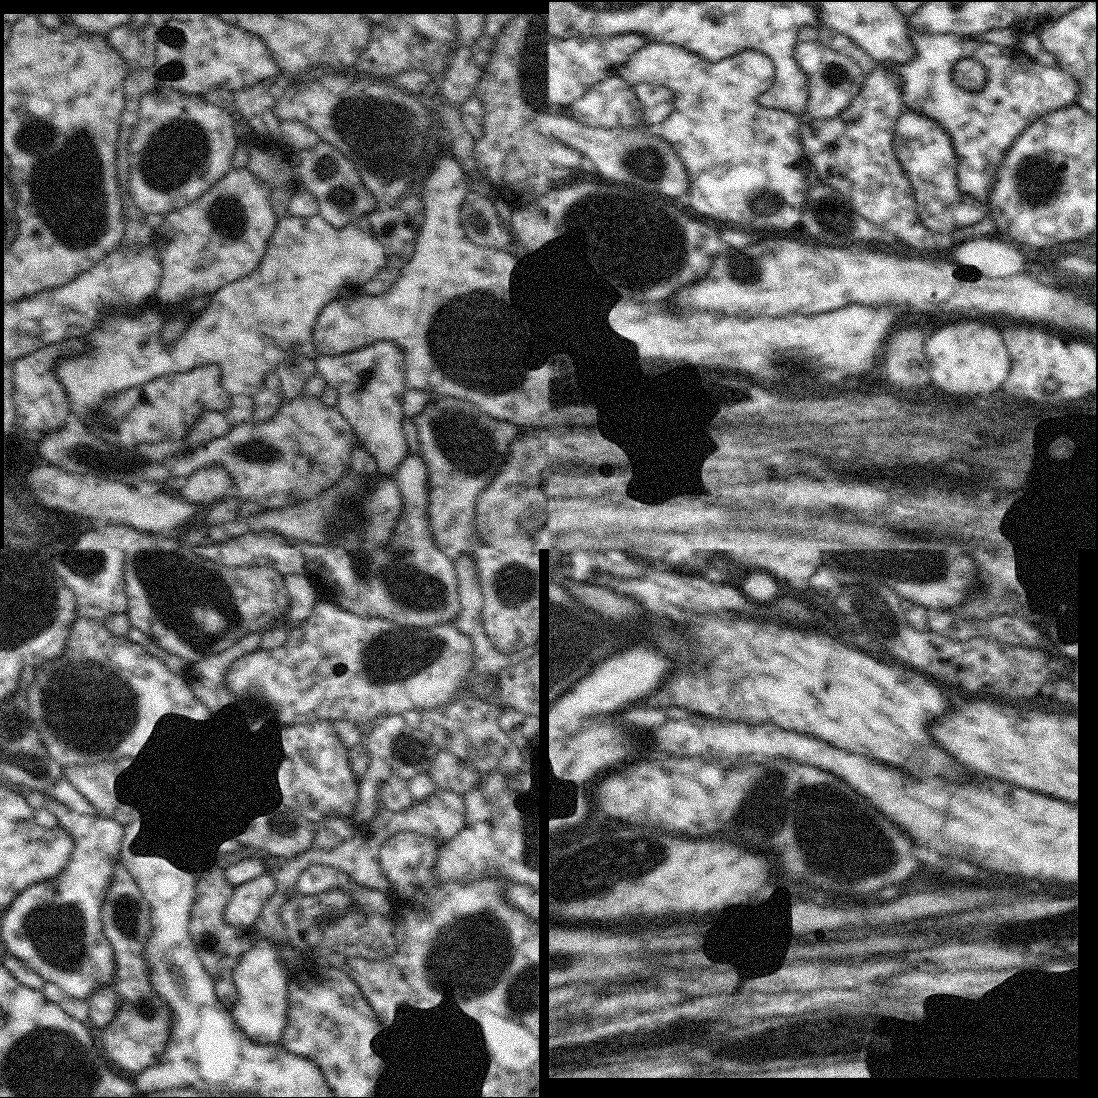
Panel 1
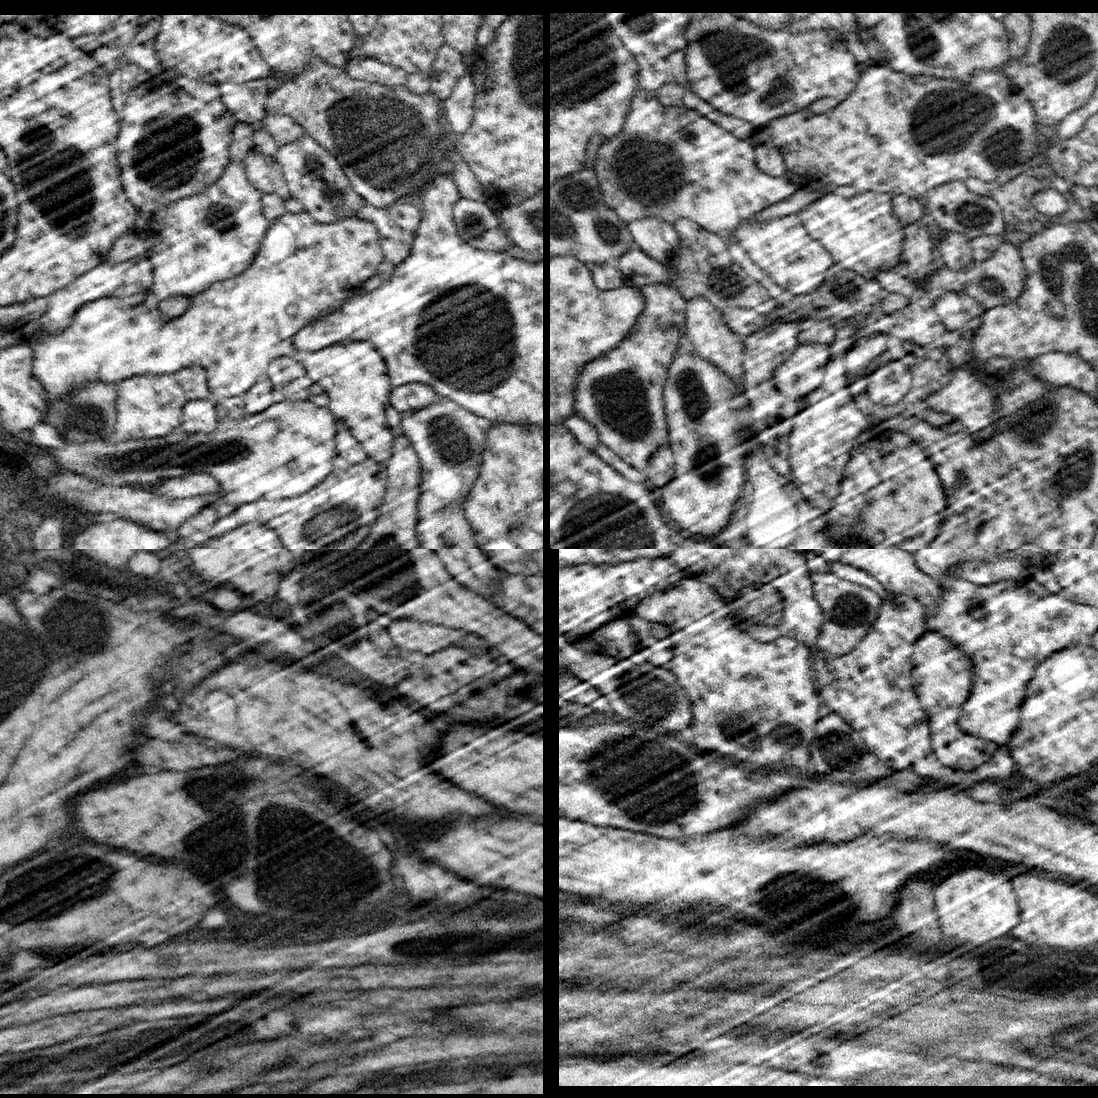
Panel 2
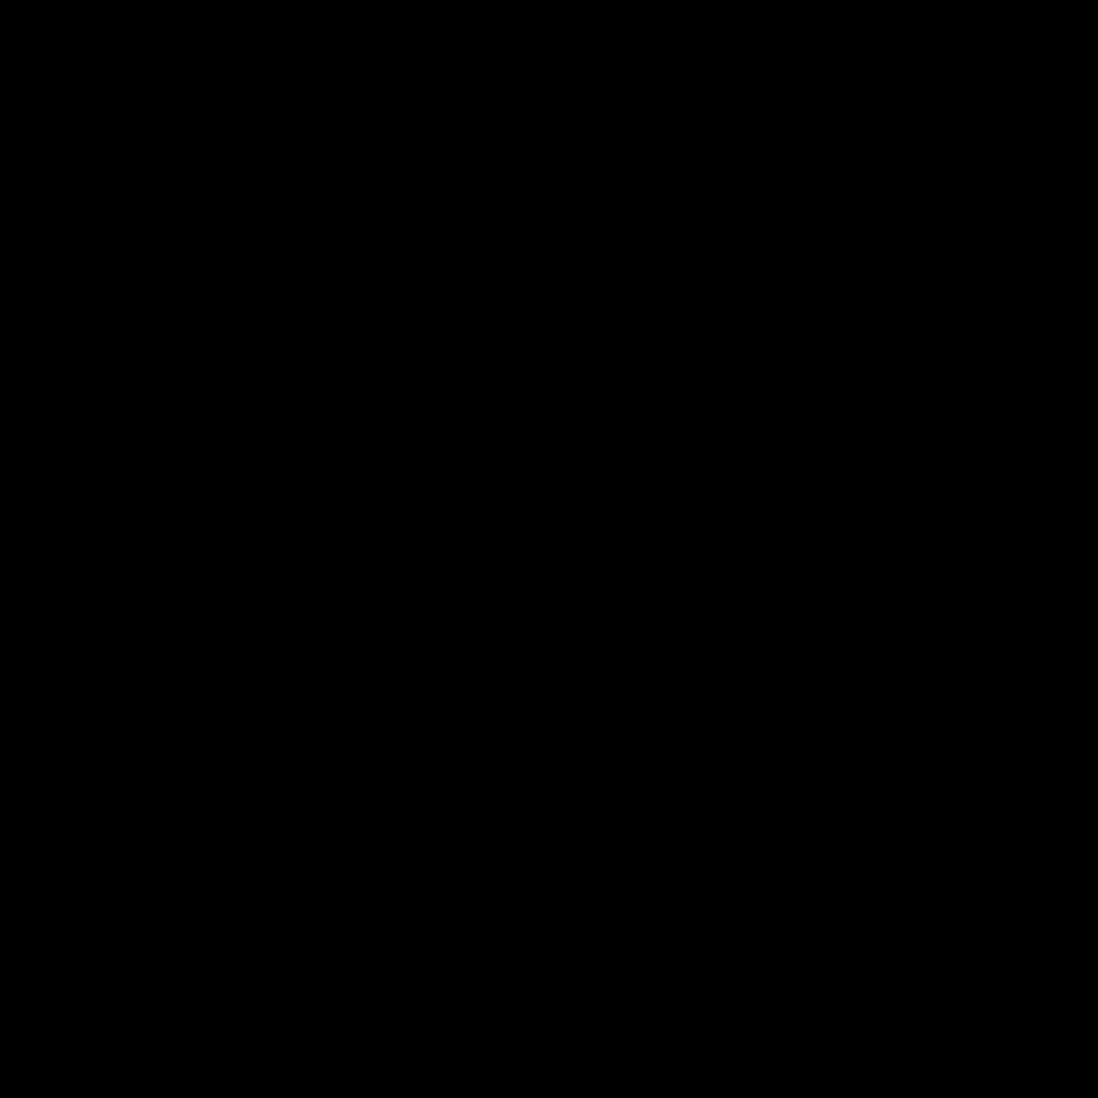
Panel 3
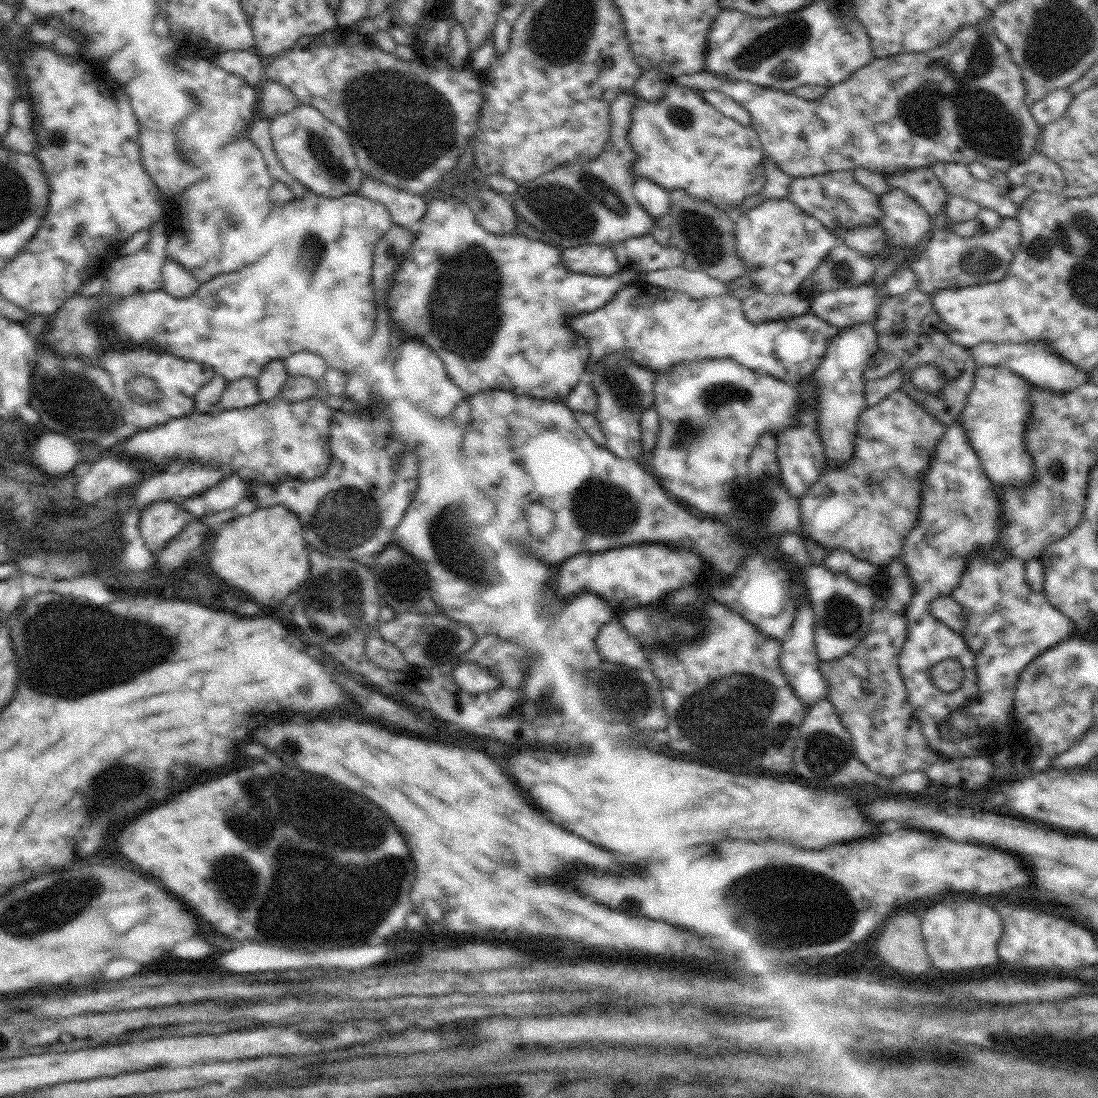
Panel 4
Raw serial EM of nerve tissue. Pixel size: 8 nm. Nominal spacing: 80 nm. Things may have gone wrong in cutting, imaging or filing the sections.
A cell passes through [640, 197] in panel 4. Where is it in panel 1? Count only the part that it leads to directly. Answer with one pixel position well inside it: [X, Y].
[104, 786]

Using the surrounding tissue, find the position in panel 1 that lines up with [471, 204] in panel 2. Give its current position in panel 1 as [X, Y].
[482, 204]

